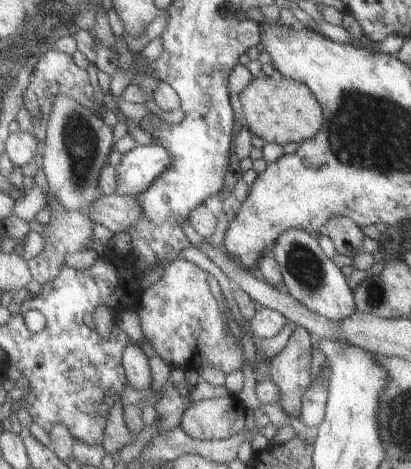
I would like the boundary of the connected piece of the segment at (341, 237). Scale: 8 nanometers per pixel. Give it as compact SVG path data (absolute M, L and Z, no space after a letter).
M336 215L328 219L321 233L332 239L337 253L351 258L356 255L356 252L358 255L362 253L362 239L365 235L361 227L346 216Z

